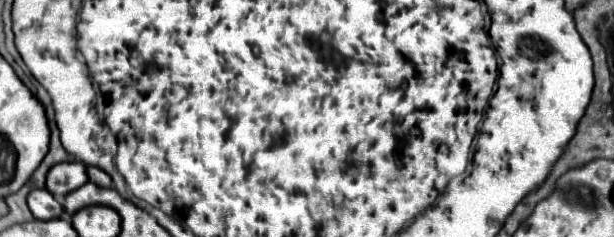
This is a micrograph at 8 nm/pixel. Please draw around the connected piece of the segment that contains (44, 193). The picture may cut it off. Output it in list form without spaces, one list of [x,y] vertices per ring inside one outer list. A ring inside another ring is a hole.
[[[31,190],[27,202],[37,220],[55,220],[65,212],[63,204],[59,204],[49,190]]]

